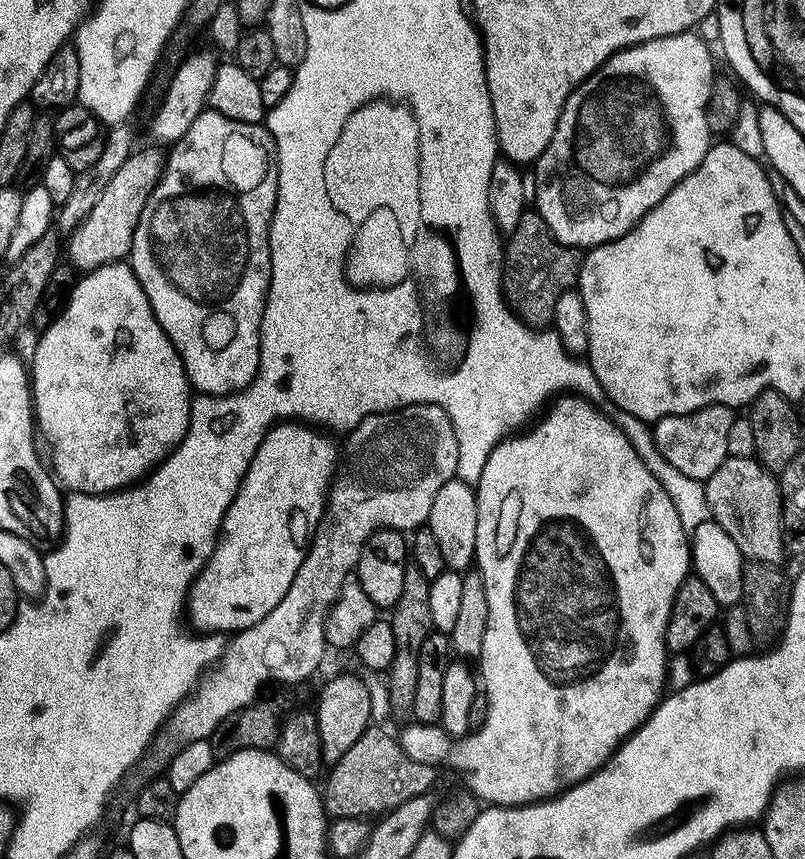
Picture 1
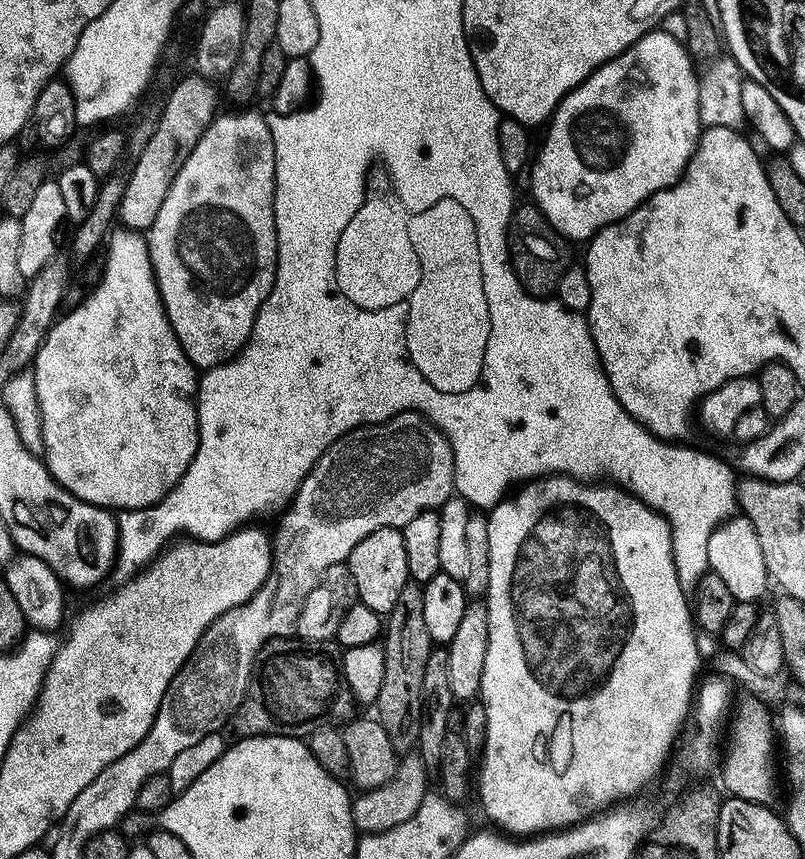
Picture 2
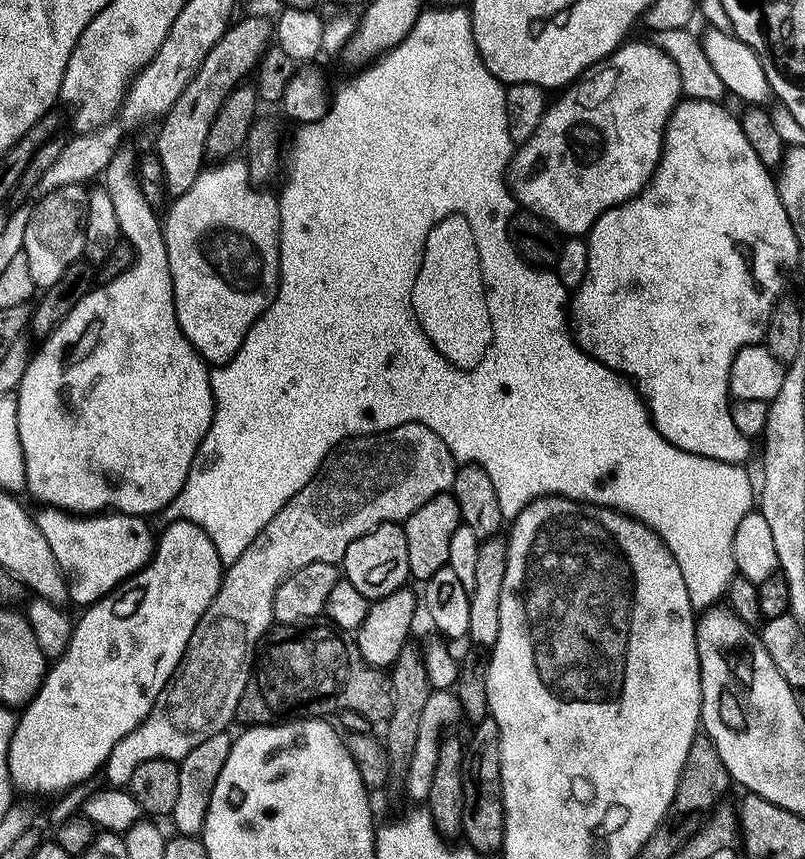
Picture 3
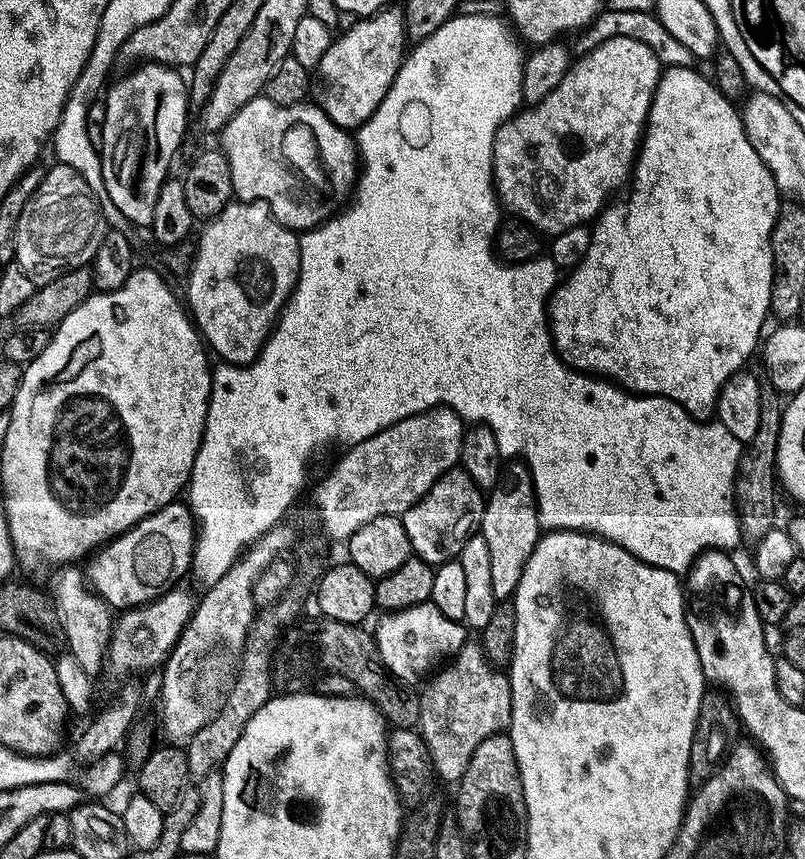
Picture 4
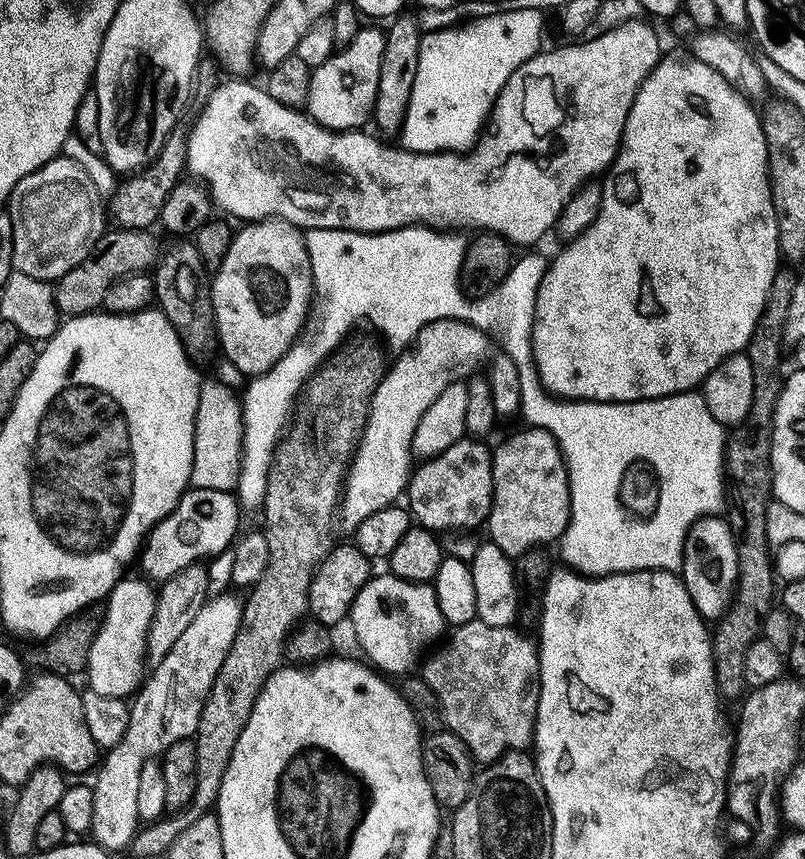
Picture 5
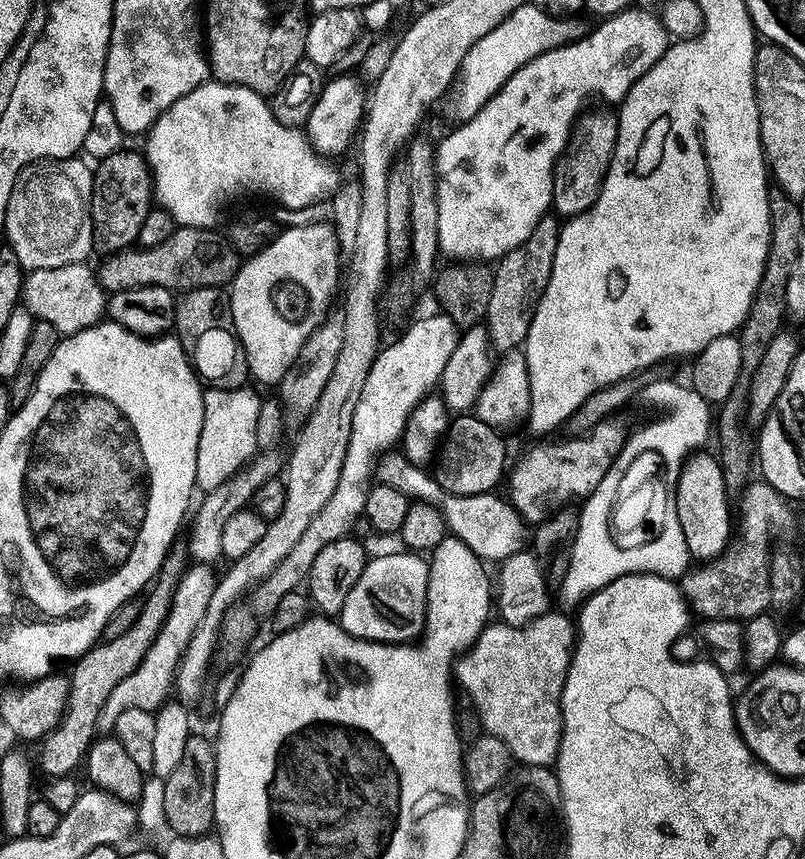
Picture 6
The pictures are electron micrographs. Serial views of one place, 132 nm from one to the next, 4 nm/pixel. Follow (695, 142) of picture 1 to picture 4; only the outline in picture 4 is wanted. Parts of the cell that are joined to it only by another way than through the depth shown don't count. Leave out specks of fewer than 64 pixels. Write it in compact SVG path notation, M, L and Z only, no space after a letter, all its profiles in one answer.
M622 36L612 37L609 40L604 40L589 48L589 52L586 53L577 64L575 61L575 63L569 67L568 72L562 78L562 82L558 82L558 86L554 86L537 104L517 111L511 120L507 120L504 124L500 125L494 138L492 178L499 203L503 205L507 211L508 208L512 211L509 213L518 214L519 219L523 221L523 223L531 224L537 233L540 234L545 234L544 232L548 232L547 234L555 234L557 232L565 232L571 228L587 225L589 221L600 215L602 209L605 207L606 201L609 199L608 192L614 191L615 188L622 187L621 189L623 189L625 187L626 181L629 179L634 167L644 125L648 122L648 111L652 105L652 96L656 92L656 83L660 80L662 65L658 58L651 52L650 46L635 41L634 38Z

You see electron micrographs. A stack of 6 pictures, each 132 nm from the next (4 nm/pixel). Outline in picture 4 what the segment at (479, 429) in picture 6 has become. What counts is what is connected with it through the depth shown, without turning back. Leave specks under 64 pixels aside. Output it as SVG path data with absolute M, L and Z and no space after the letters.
M451 468L410 510L402 517L406 538L410 538L410 546L415 559L433 566L439 566L457 559L471 536L480 531L480 523L484 517L485 493L466 474L463 468Z

